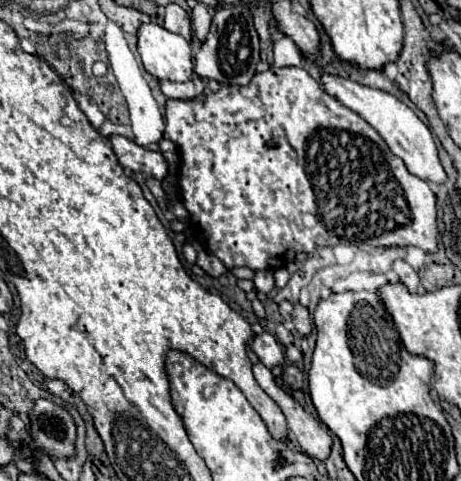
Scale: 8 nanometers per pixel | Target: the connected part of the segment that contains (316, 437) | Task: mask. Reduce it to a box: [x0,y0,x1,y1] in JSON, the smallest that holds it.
[253,363,331,461]

